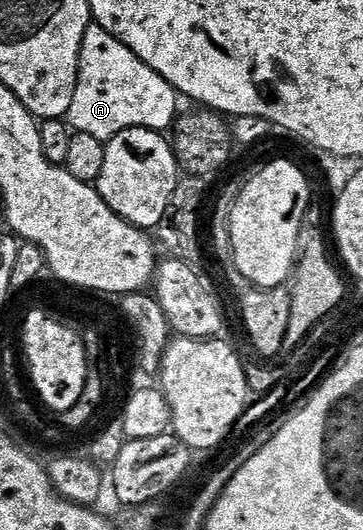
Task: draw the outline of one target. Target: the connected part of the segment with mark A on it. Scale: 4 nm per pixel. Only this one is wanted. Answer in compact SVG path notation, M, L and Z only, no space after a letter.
M93 23L87 28L81 43L77 91L73 91L73 103L69 103L65 118L74 132L94 135L106 143L113 135L133 127L167 131L177 120L179 101L180 94L174 87L157 75L153 67L137 59L125 43L109 35L100 25Z

